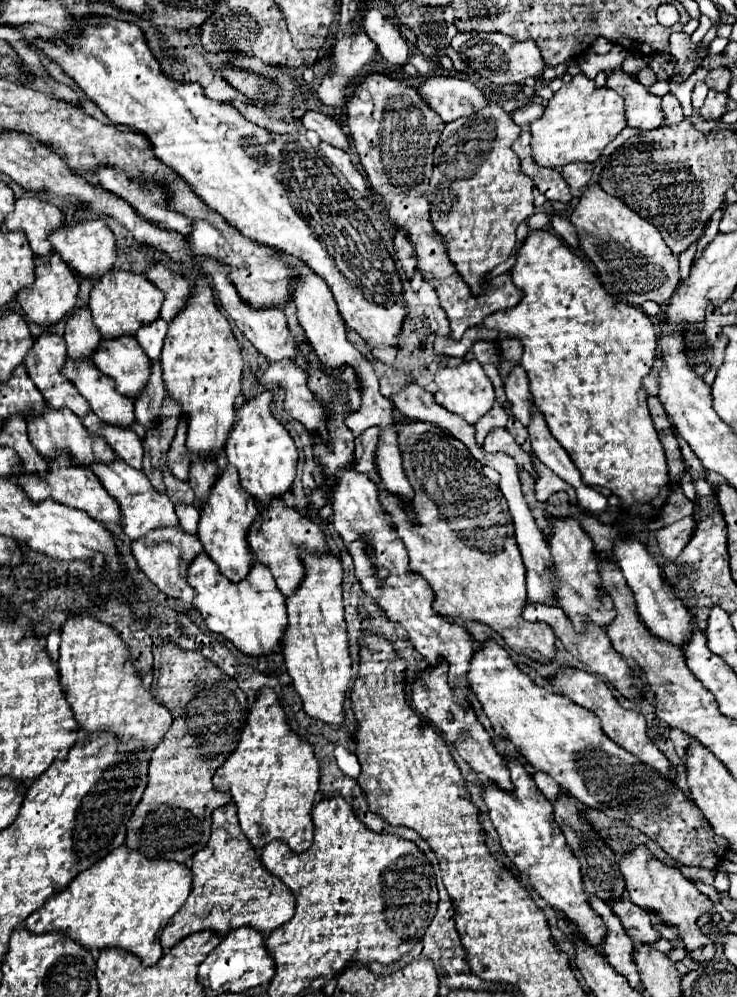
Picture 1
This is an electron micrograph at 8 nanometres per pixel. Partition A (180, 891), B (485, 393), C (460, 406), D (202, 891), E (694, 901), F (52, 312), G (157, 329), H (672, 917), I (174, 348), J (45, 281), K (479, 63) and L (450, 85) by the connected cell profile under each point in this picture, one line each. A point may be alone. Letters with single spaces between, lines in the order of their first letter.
A
B C
D
E H
F J
G
I
K
L

